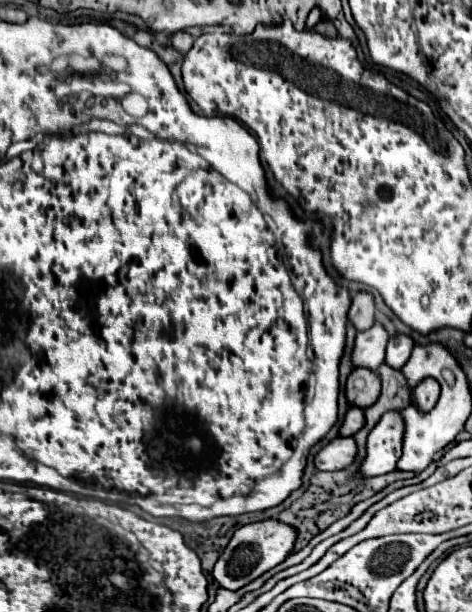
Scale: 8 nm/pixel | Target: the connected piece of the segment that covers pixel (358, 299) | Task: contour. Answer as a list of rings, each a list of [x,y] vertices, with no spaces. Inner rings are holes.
[[[360,291],[354,295],[352,299],[352,307],[348,317],[352,319],[352,323],[356,325],[358,331],[370,329],[374,323],[374,297],[368,291]]]

